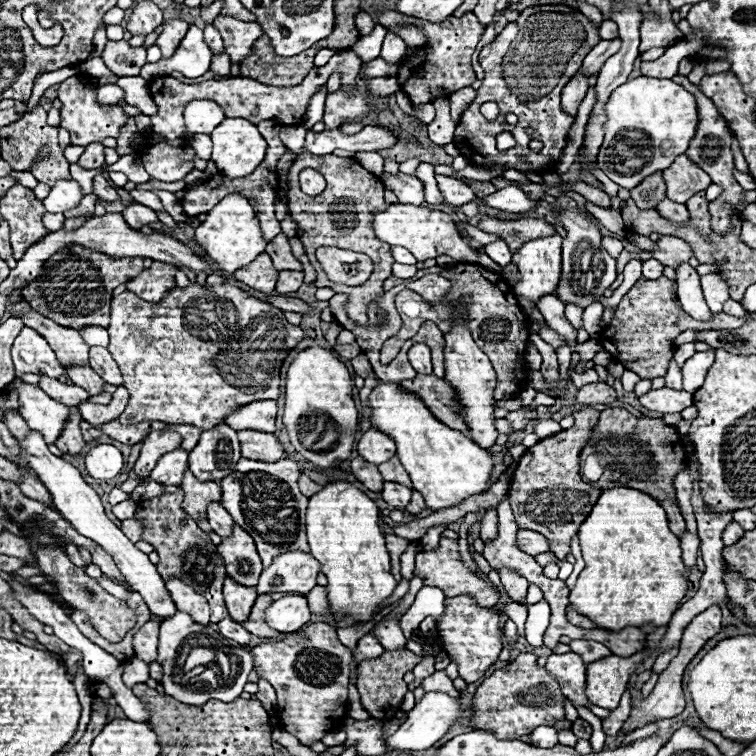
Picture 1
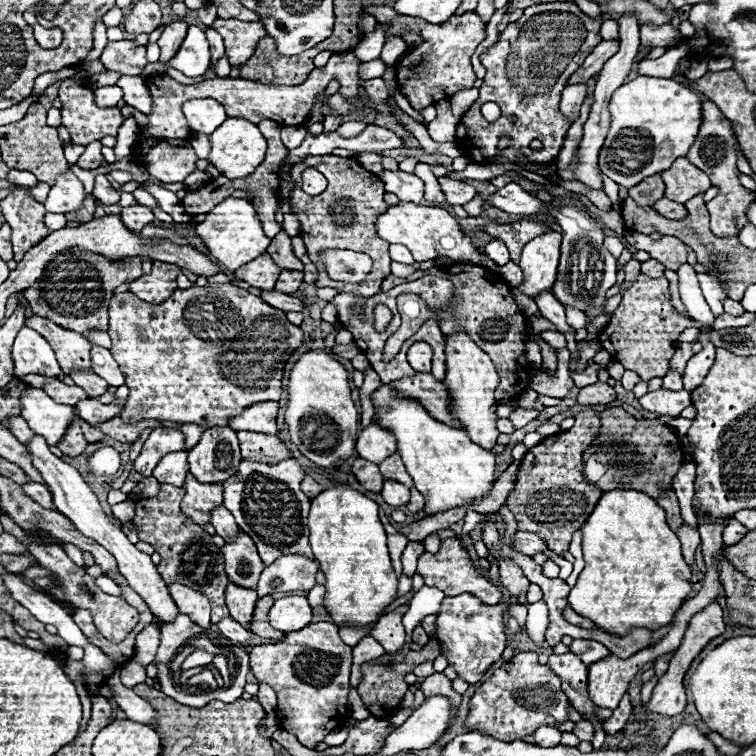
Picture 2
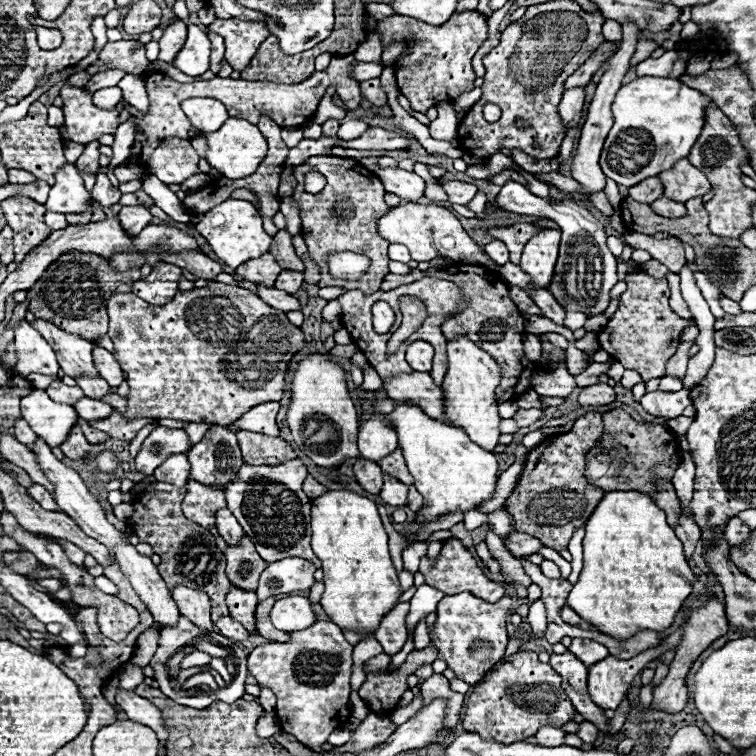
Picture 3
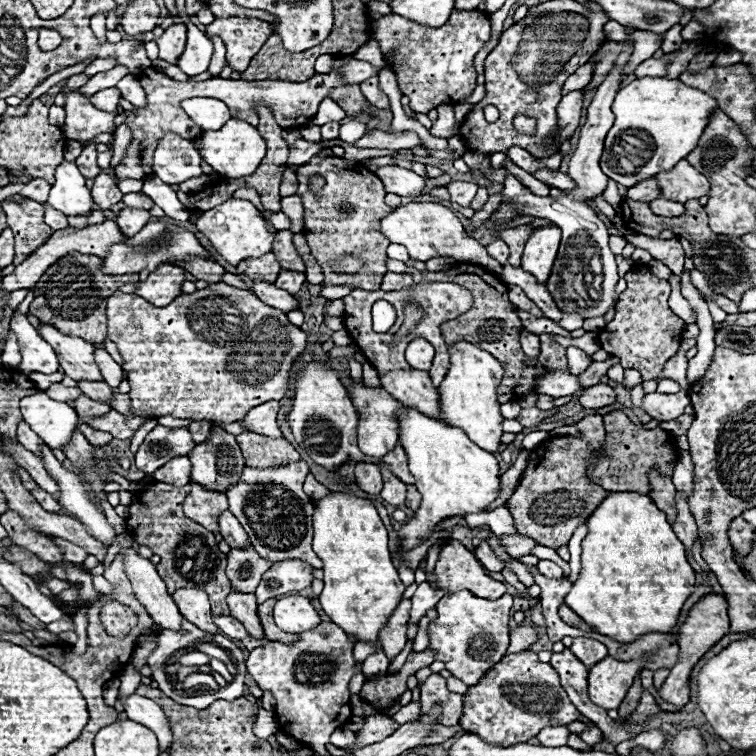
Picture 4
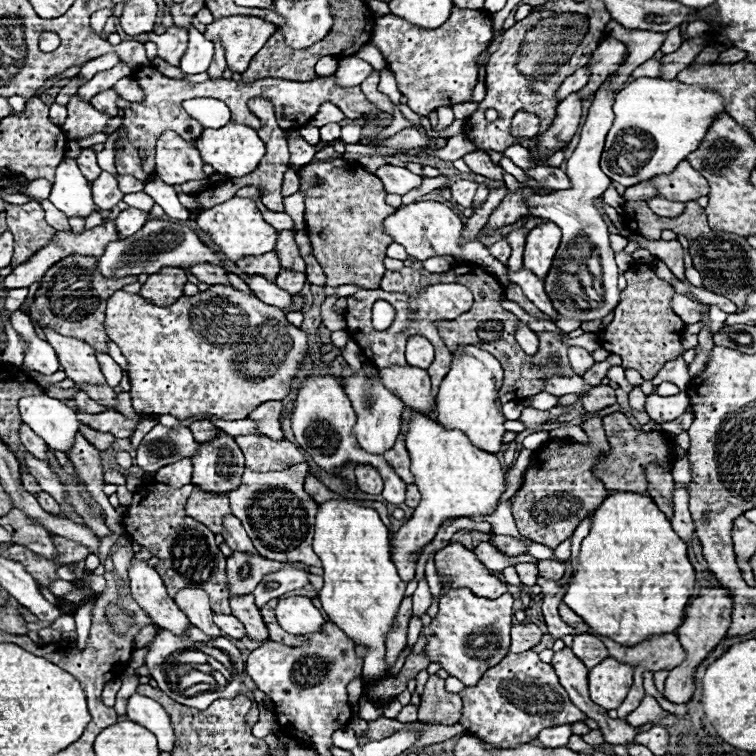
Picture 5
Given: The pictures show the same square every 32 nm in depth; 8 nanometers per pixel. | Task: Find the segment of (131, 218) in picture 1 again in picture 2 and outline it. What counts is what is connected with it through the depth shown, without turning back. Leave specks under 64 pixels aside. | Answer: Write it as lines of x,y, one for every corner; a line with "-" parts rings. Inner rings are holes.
140,204
122,208
120,216
122,216
124,224
126,224
132,232
140,232
146,224
152,224
154,218
156,218
148,206
140,206

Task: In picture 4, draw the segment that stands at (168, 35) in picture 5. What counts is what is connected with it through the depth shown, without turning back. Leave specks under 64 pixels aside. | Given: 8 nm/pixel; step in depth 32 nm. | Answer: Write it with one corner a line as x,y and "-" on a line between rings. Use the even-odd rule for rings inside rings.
172,24
164,30
164,34
160,37
155,37
152,32
144,33
143,42
148,41
158,42
160,48
160,60
166,60
170,64
176,64
180,52
184,50
186,44
186,26
184,24

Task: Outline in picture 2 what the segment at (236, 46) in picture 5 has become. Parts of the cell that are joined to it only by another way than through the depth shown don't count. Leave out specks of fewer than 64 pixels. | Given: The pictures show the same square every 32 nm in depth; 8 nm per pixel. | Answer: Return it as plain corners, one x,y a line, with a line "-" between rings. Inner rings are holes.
216,18
212,28
222,34
226,44
226,56
232,66
242,66
254,54
260,38
266,36
262,22
242,22
236,18

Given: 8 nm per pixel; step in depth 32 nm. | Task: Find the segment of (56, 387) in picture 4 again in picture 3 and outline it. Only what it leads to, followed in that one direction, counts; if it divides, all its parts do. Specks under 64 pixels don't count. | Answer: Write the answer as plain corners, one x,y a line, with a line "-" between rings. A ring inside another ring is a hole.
54,380
48,388
46,388
48,396
52,396
52,400
56,402
64,402
64,404
76,404
76,400
80,396
84,396
84,392
78,386
66,386
62,384
62,380

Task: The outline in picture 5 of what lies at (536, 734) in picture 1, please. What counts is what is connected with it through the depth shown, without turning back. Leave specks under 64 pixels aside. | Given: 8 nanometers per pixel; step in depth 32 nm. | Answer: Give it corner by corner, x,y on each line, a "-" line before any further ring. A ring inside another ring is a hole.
562,724
562,726
552,726
552,728
544,728
538,734
538,740
546,746
566,746
568,738
572,736
570,724

